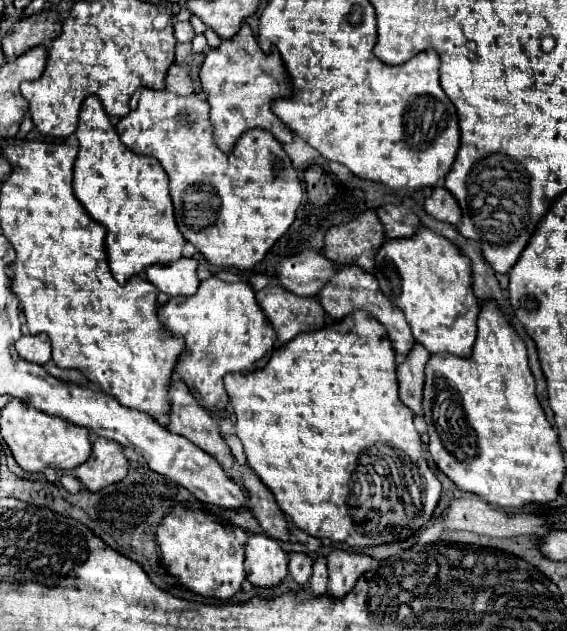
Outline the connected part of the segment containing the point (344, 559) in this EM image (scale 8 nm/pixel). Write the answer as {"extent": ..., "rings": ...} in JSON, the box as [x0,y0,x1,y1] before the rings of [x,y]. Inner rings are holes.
{"extent":[328,550,378,596],"rings":[[[332,550],[328,554],[328,594],[330,596],[344,596],[348,590],[354,588],[356,580],[366,572],[374,570],[378,562],[364,554],[364,552],[350,552],[350,550]]]}

